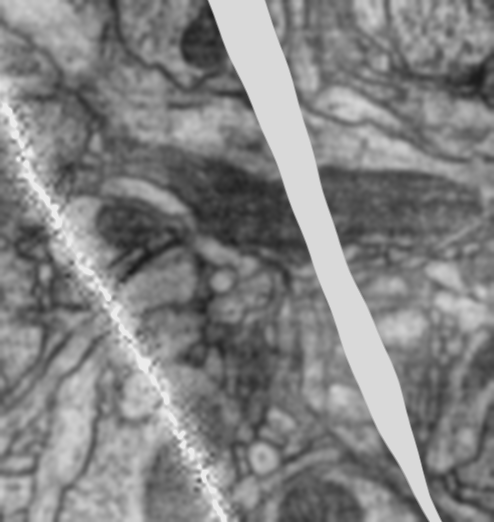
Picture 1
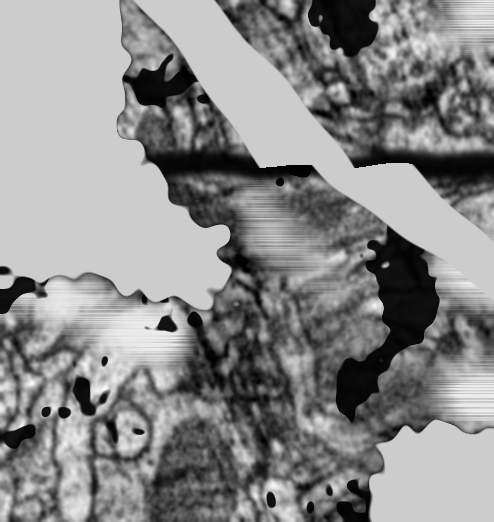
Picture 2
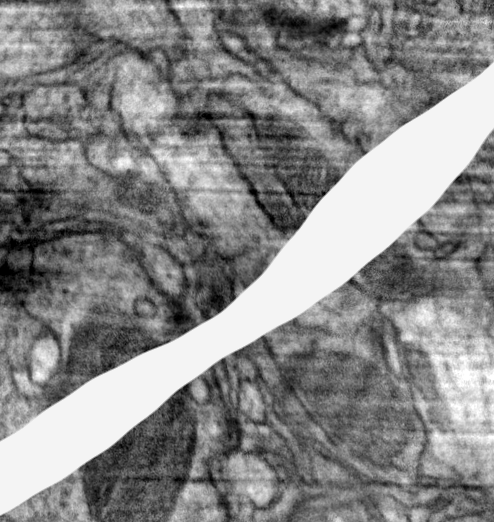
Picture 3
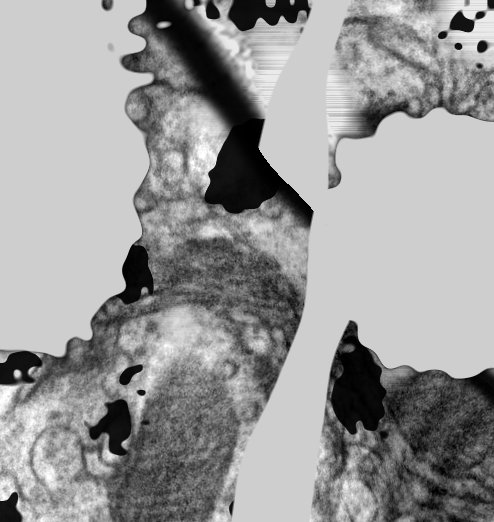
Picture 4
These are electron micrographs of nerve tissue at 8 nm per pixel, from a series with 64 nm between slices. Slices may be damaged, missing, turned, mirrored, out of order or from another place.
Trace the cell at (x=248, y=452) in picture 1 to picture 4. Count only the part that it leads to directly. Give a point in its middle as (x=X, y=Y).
(x=361, y=503)

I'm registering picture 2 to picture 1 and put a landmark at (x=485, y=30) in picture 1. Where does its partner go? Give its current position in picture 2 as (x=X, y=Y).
(x=433, y=41)

